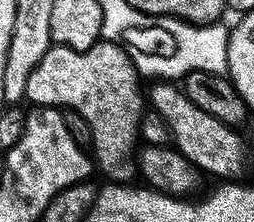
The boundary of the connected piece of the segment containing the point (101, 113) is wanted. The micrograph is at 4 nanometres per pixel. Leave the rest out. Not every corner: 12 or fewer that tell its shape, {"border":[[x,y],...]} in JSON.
{"border":[[54,46],[26,102],[79,114],[111,183],[136,178],[148,98],[133,57]]}

